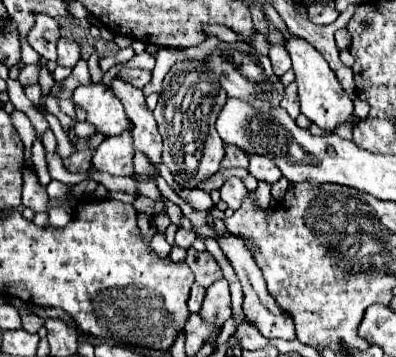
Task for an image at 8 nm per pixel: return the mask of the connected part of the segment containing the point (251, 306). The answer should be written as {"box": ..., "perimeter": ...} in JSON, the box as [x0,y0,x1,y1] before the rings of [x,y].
{"box":[218,232,296,340],"perimeter":[[[226,232],[220,240],[218,240],[222,252],[226,254],[226,258],[230,260],[240,284],[242,284],[242,294],[244,294],[244,314],[246,314],[246,322],[252,324],[262,336],[266,338],[282,338],[282,340],[296,340],[294,338],[294,322],[290,316],[284,316],[282,310],[278,308],[278,304],[274,302],[274,298],[270,296],[270,292],[266,290],[266,284],[264,284],[264,278],[262,278],[262,272],[258,270],[252,254],[248,252],[248,248],[244,246],[244,242],[236,236],[232,236],[230,232]]]}

